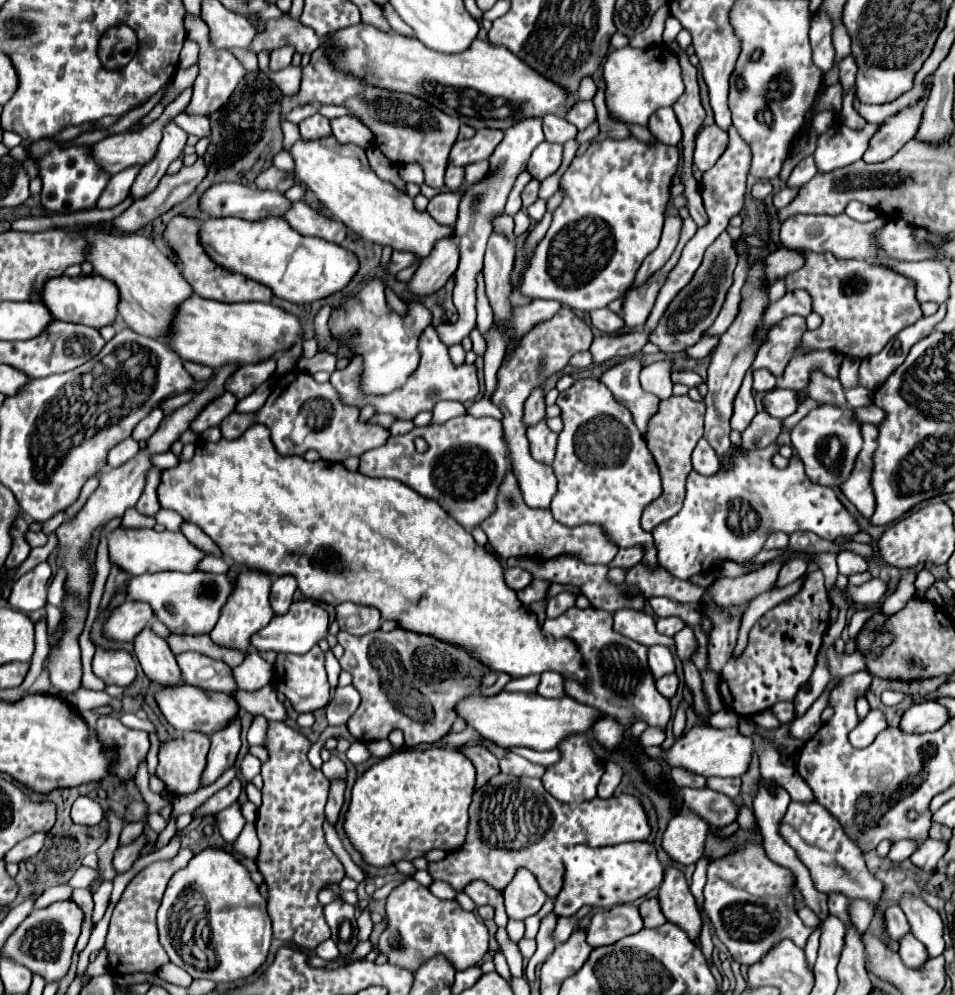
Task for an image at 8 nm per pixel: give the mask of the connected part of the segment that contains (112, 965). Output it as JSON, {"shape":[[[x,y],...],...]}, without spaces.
{"shape":[[[180,849],[174,859],[158,861],[142,869],[126,887],[120,901],[116,903],[110,919],[110,929],[106,935],[104,949],[108,951],[108,969],[116,975],[132,975],[132,973],[156,973],[164,963],[168,963],[168,955],[158,941],[158,927],[156,927],[156,911],[160,907],[162,895],[170,877],[188,865],[192,859],[190,849]]]}

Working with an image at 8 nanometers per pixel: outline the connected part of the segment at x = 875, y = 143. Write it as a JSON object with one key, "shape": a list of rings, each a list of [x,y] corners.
{"shape":[[[928,95],[914,101],[906,109],[898,111],[896,115],[888,117],[880,125],[880,129],[872,135],[868,149],[862,157],[866,163],[878,163],[878,161],[890,159],[892,155],[896,155],[896,151],[900,151],[900,147],[904,147],[904,143],[908,143],[908,139],[912,139],[916,135],[920,121],[922,121],[926,97]]]}

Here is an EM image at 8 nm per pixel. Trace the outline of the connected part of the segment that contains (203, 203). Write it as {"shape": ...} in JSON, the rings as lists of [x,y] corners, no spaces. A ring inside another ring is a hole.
{"shape":[[[216,183],[216,187],[208,189],[200,199],[200,207],[204,207],[202,219],[238,217],[238,219],[246,219],[246,221],[260,221],[266,217],[284,217],[284,213],[288,211],[290,205],[292,203],[280,191],[262,191],[262,189],[240,185],[240,183]]]}

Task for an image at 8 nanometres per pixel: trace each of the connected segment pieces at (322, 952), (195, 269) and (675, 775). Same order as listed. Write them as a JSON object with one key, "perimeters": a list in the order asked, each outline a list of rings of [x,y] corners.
{"perimeters":[[[[326,939],[324,943],[320,943],[320,945],[316,947],[316,955],[322,957],[324,961],[334,961],[334,959],[338,959],[340,951],[338,951],[338,947],[332,943],[332,939]]],[[[178,215],[176,219],[172,219],[172,223],[168,223],[162,239],[164,245],[172,247],[172,251],[176,251],[178,259],[180,259],[180,267],[182,267],[182,275],[184,279],[192,285],[194,293],[198,293],[204,299],[216,299],[222,303],[240,303],[240,301],[262,301],[262,303],[270,303],[274,299],[274,293],[264,287],[262,283],[250,281],[238,273],[230,273],[226,269],[222,269],[220,265],[216,265],[204,251],[204,247],[198,243],[198,219],[188,219]]],[[[672,769],[670,771],[670,777],[676,785],[676,789],[684,789],[684,787],[696,787],[696,789],[704,789],[706,787],[706,779],[704,777],[698,777],[698,775],[692,775],[690,771],[684,771],[684,769]]]]}

